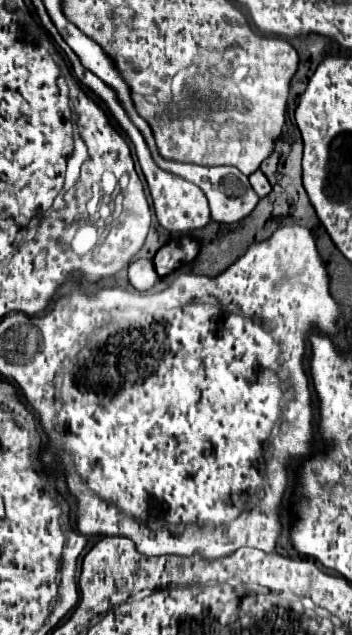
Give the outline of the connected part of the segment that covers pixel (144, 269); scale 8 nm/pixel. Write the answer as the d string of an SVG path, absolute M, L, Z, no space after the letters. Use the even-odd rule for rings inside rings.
M135 260L133 264L129 264L129 284L135 290L139 292L151 290L155 282L157 282L157 274L151 260Z

